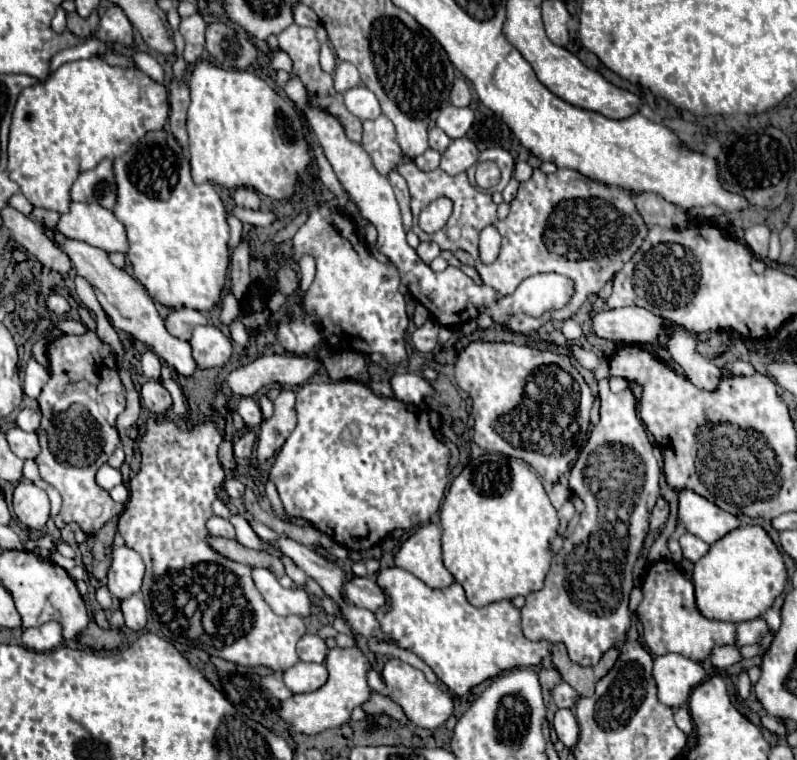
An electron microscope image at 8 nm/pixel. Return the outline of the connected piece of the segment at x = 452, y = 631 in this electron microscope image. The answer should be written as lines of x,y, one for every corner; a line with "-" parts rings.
386,567
376,573
378,587
386,593
388,603
376,611
382,633
398,647
410,649
416,653
434,673
436,677
450,689
452,695
466,695
478,683
496,677
500,671
514,667
536,667
544,655
548,655
548,643
532,643
522,635
520,629
520,611
510,601
496,601
486,607
472,607
460,583
452,583
444,589
430,589
412,573
400,567

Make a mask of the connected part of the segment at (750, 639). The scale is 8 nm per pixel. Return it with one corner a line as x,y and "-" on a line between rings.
756,617
750,621
742,621
738,625
738,637
736,637
736,645
750,645
750,643
758,643
764,635
768,633
768,625
764,617

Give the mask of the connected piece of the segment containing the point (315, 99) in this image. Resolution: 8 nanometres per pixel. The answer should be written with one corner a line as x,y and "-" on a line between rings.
290,25
288,29
284,29
280,35
278,35
278,45
280,49
284,49
290,59
292,59
292,71
290,71
290,77
296,77
304,83
306,91
308,91
308,103
312,107
318,107
318,109
324,109
326,113
330,113
332,117
336,117
342,127
344,127
344,133
350,141
354,143
360,143
362,141
362,121
358,117
354,117
346,107
344,107
344,101
342,101
342,93
338,93
332,85
332,75
322,71
320,63
318,63
318,57
320,57
320,41
316,39
316,31
310,29
310,27
300,27
300,25

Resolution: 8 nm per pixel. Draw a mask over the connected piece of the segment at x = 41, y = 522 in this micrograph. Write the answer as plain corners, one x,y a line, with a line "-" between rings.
22,479
14,489
14,513
28,529
42,529
50,517
50,499
46,491

